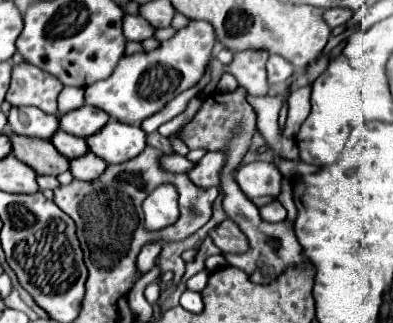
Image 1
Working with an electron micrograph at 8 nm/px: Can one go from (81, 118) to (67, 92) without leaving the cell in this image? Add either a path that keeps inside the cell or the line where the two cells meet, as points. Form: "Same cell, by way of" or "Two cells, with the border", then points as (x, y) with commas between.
Two cells, with the border (59, 116), (66, 115), (66, 113), (70, 113), (70, 111), (76, 111), (76, 109), (80, 109), (80, 107), (86, 105)

